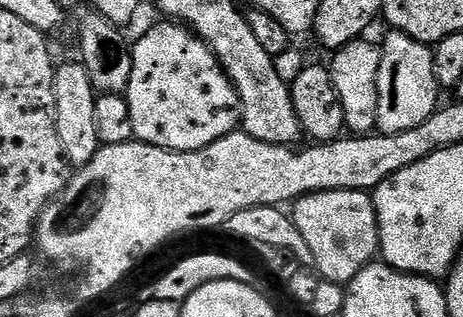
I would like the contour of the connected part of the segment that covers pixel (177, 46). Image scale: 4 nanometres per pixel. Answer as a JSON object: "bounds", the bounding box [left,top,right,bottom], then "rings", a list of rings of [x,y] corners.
{"bounds":[124,19,242,153],"rings":[[[169,19],[159,22],[138,42],[133,42],[132,79],[124,96],[132,111],[132,127],[137,140],[143,141],[145,145],[171,149],[174,153],[191,153],[235,132],[242,119],[242,104],[222,64],[196,33],[191,33],[187,26]]]}

